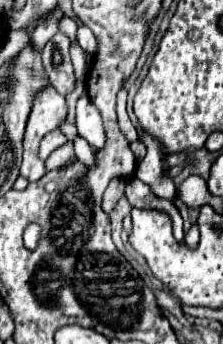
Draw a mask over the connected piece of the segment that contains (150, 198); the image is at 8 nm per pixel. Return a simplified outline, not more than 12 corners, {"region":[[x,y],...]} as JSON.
{"region":[[139,178],[125,184],[125,196],[133,208],[165,211],[173,222],[173,236],[183,242],[184,226],[170,200],[159,200]]}

